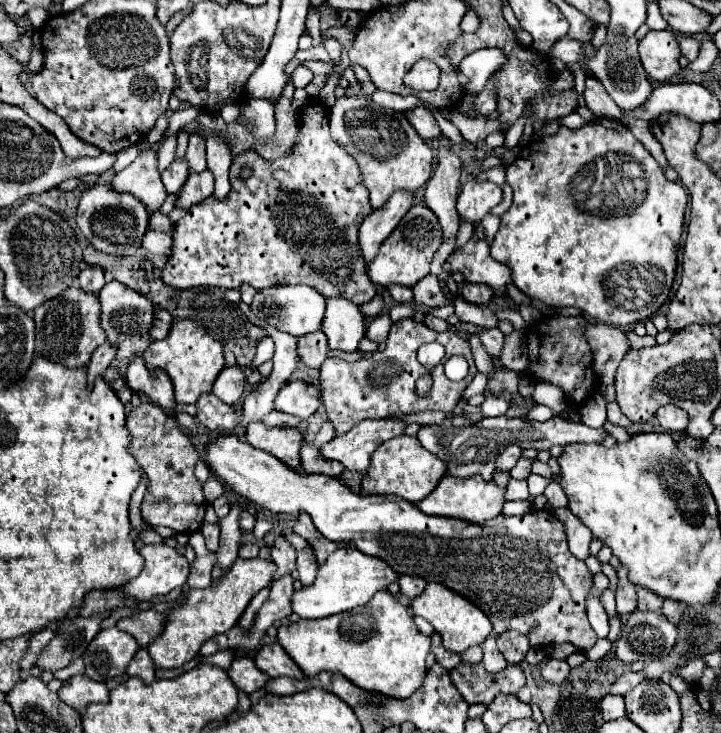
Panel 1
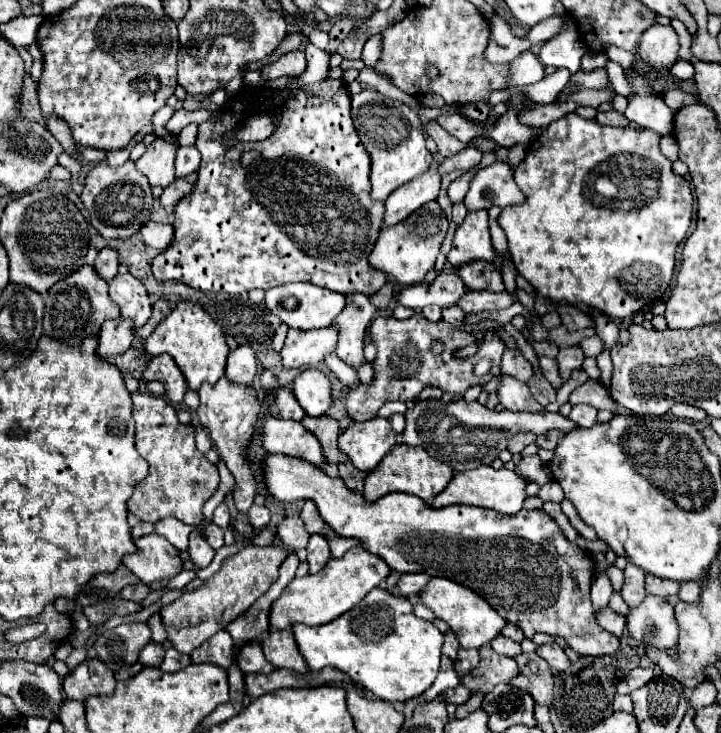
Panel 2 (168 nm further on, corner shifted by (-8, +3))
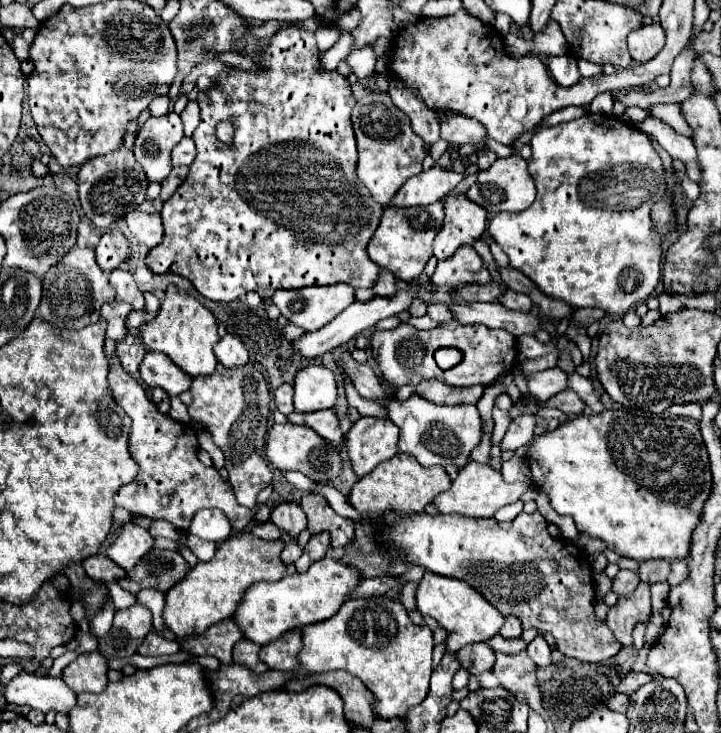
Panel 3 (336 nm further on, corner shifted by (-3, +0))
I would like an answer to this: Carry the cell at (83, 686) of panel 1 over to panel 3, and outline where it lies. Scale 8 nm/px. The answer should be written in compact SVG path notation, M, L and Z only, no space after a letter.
M97 651L79 655L73 663L63 669L63 681L75 695L79 693L101 693L107 679L107 659Z

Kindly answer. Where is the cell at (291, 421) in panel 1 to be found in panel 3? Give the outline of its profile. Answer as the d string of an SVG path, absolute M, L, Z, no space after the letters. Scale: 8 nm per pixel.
M283 383L279 389L275 389L275 405L283 415L293 413L293 387L289 383Z

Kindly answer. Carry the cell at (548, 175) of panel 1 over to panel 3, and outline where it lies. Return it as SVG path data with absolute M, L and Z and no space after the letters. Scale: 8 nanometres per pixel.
M587 113L579 119L573 119L569 123L559 123L555 127L541 127L533 139L531 139L531 159L527 161L529 165L529 175L535 181L537 187L537 199L535 203L521 211L521 213L499 213L489 221L489 235L495 239L495 243L507 253L511 267L515 267L517 271L521 271L523 275L527 275L533 283L537 283L537 287L547 293L553 295L557 299L563 299L565 303L569 303L575 309L581 307L597 307L603 309L609 315L619 315L619 307L623 311L633 309L639 303L645 303L647 297L655 291L659 279L661 279L661 263L663 263L663 247L661 247L661 235L655 229L655 223L651 219L651 209L655 203L659 203L661 199L667 199L667 183L663 179L663 165L661 165L661 157L655 151L651 137L637 131L635 127L629 127L627 123L621 123L617 117L607 117L607 115L593 115Z

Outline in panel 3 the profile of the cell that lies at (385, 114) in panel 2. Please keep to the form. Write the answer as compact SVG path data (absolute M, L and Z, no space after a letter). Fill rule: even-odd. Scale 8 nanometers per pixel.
M369 93L359 99L353 107L353 129L357 137L357 151L359 151L359 165L357 175L359 181L369 189L371 197L385 205L393 199L399 187L413 175L421 173L421 163L425 157L425 141L417 137L411 129L411 123L403 111L399 111L387 93ZM405 129L405 133L399 133Z

